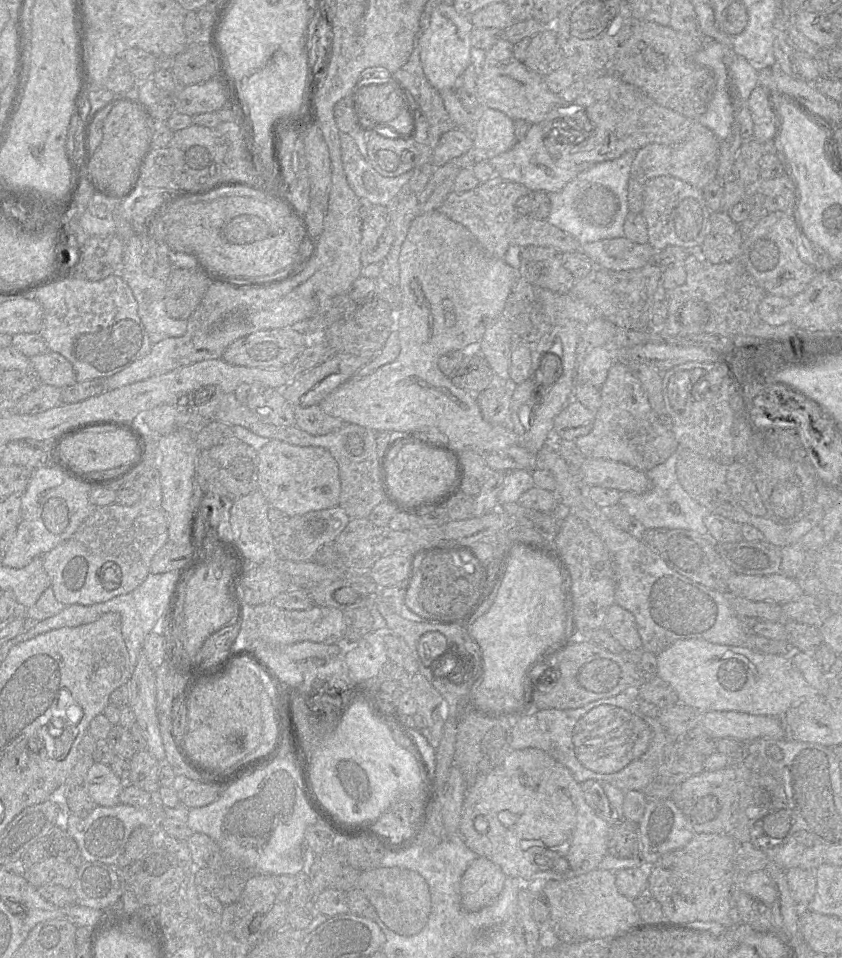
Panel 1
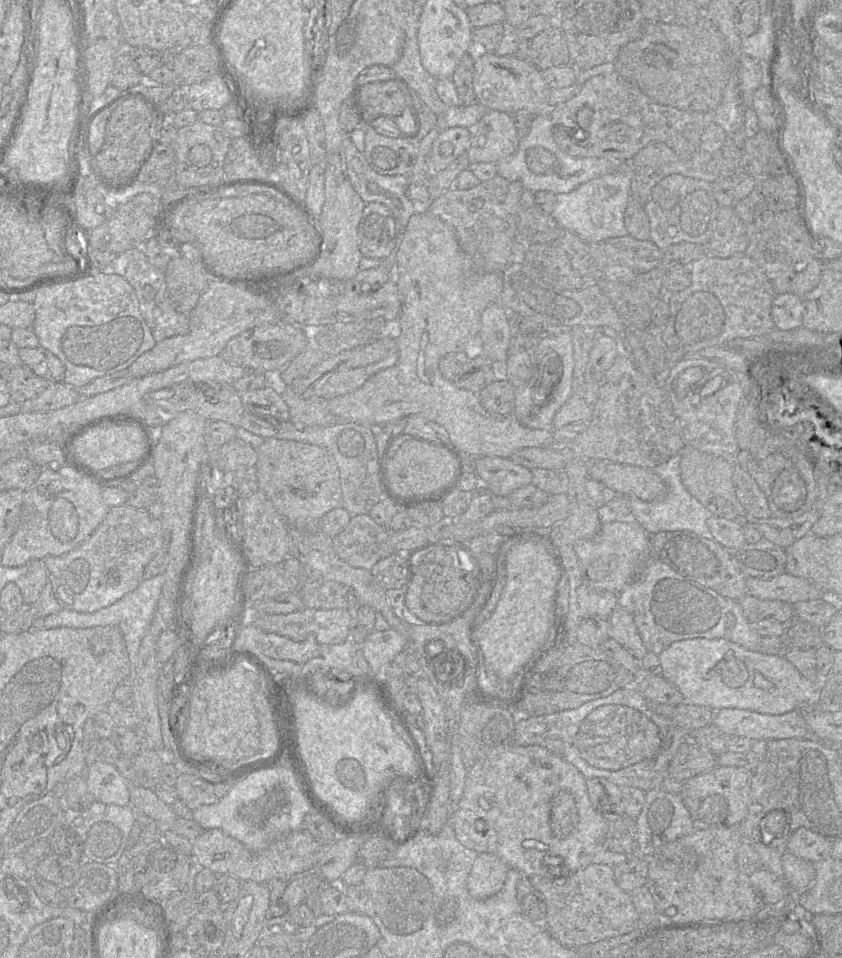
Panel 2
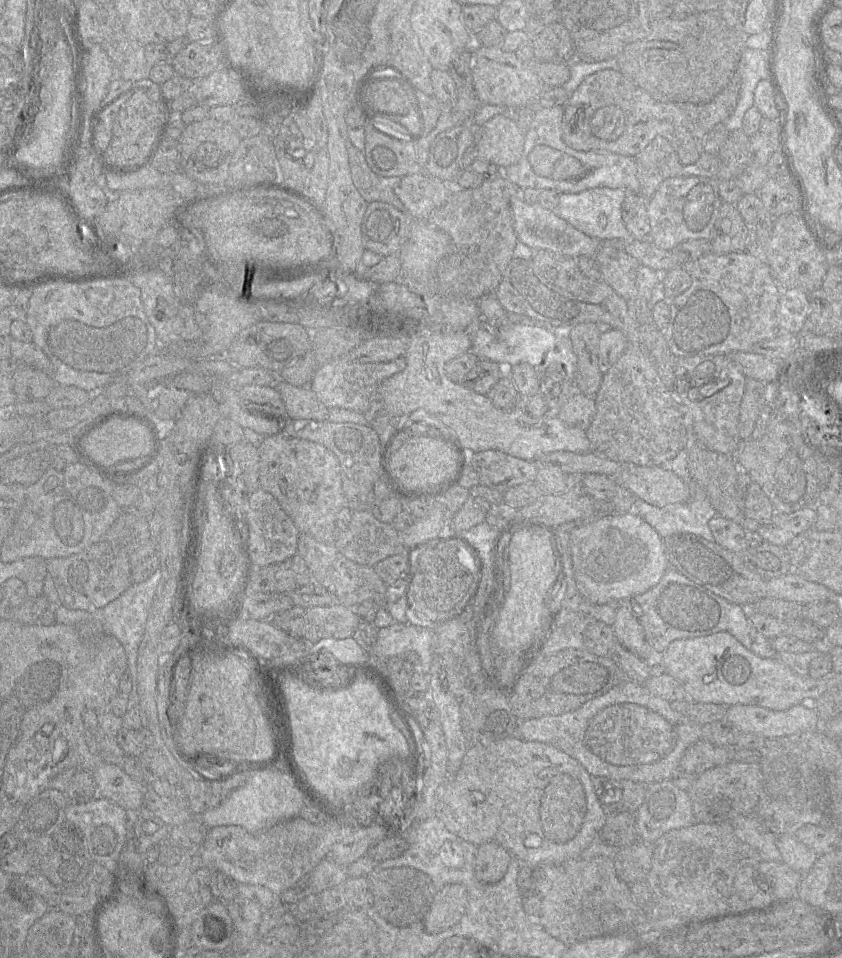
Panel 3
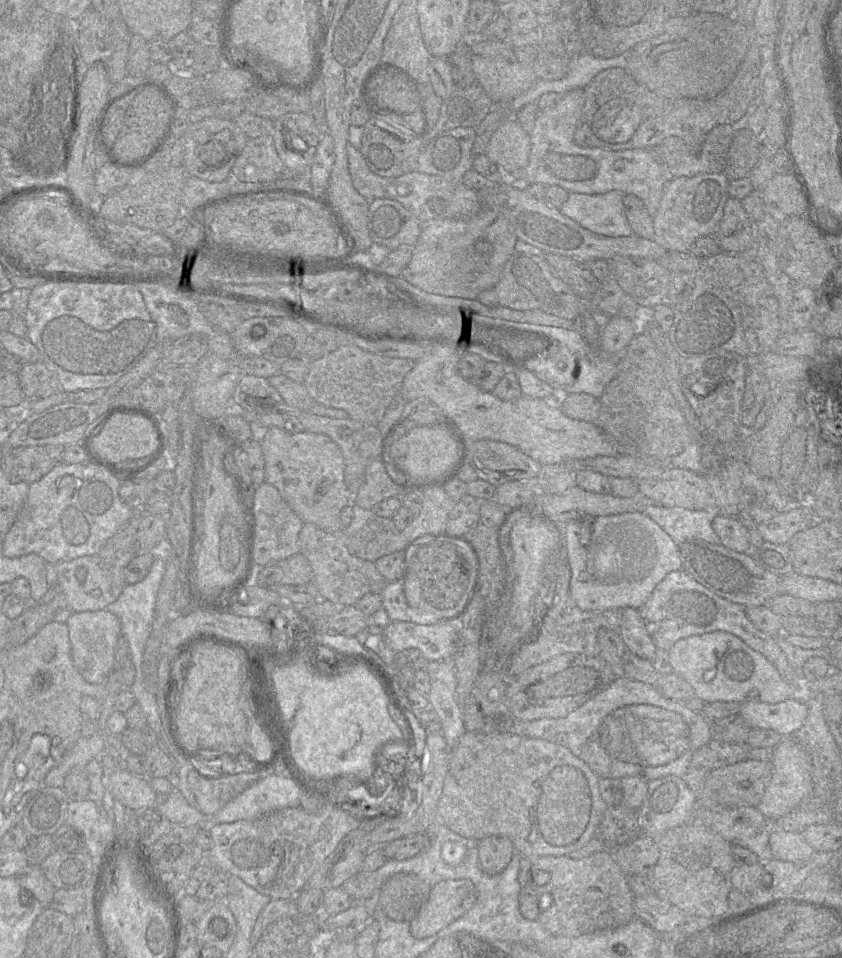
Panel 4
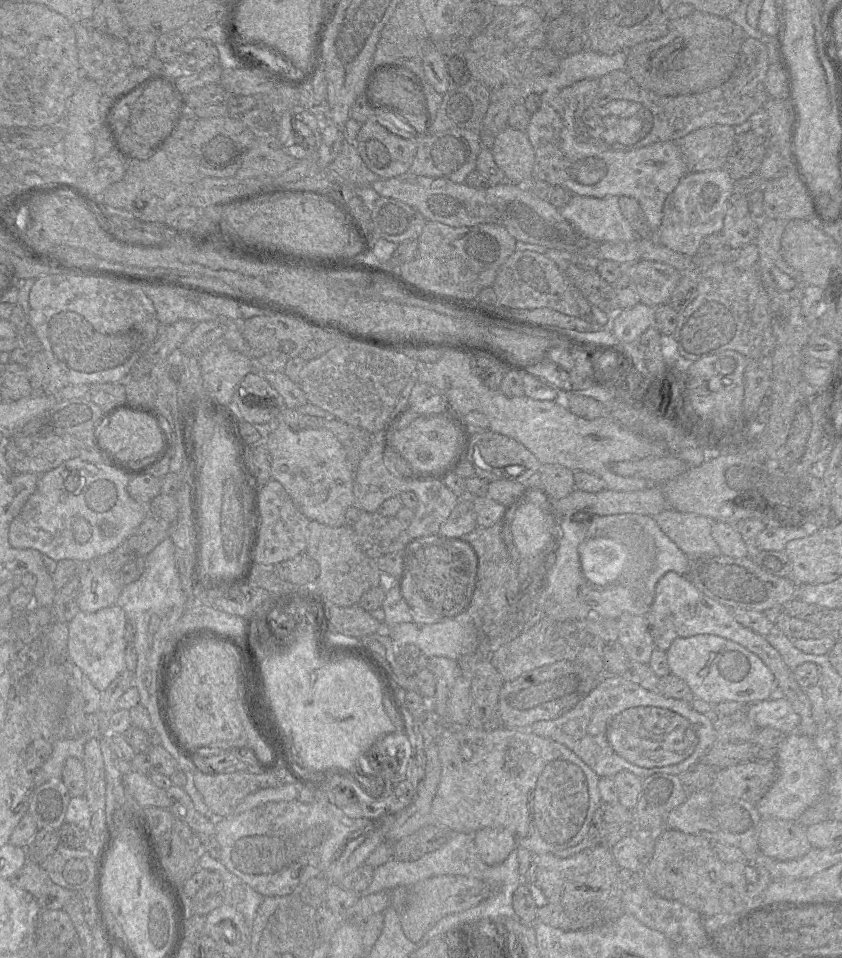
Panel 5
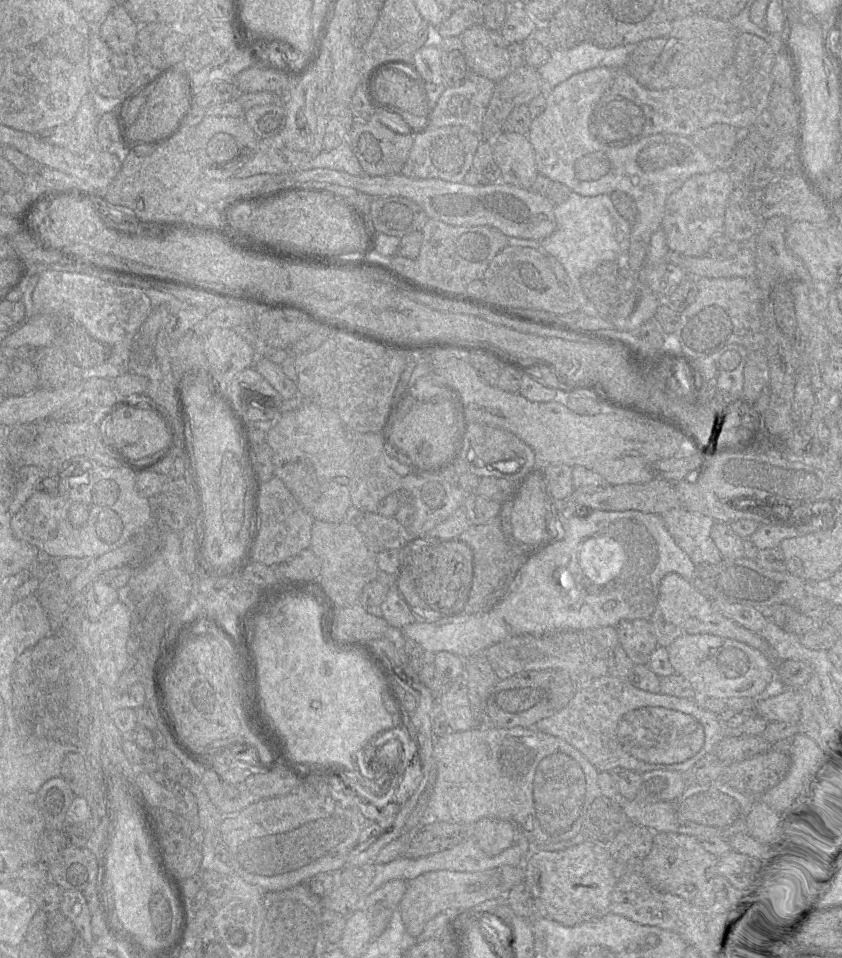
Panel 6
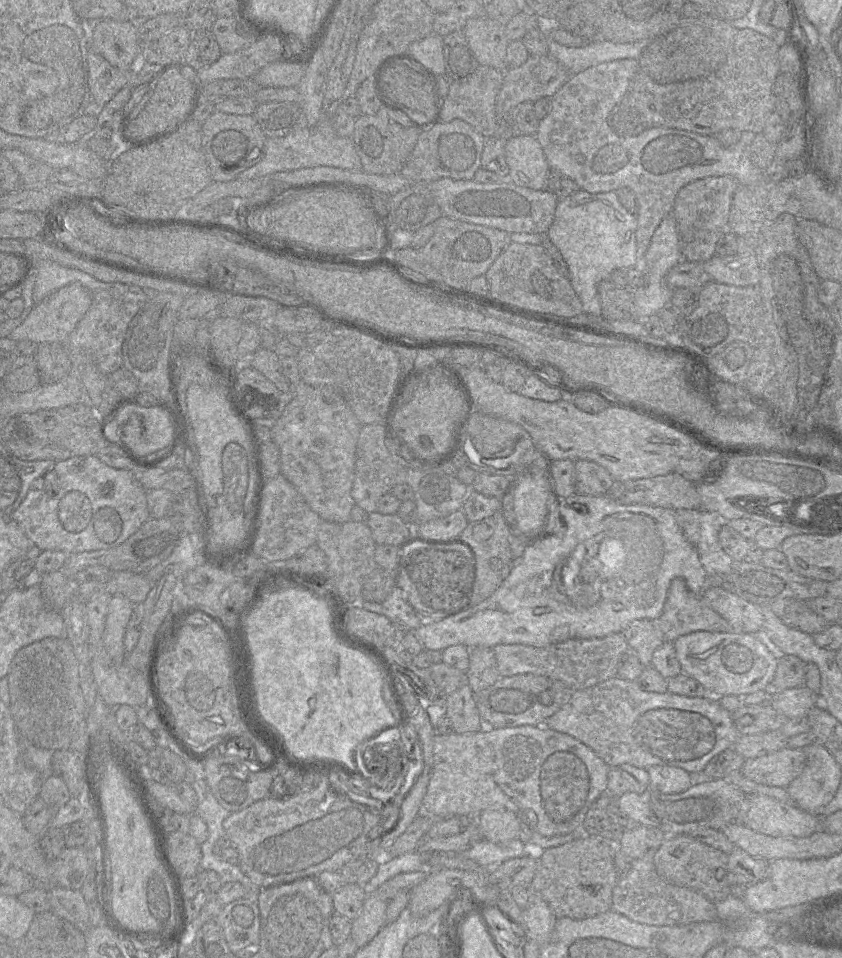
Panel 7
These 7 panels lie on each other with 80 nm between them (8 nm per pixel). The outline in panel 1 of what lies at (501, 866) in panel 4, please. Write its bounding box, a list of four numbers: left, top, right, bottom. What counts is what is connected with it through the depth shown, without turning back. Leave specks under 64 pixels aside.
[460,856,507,912]

